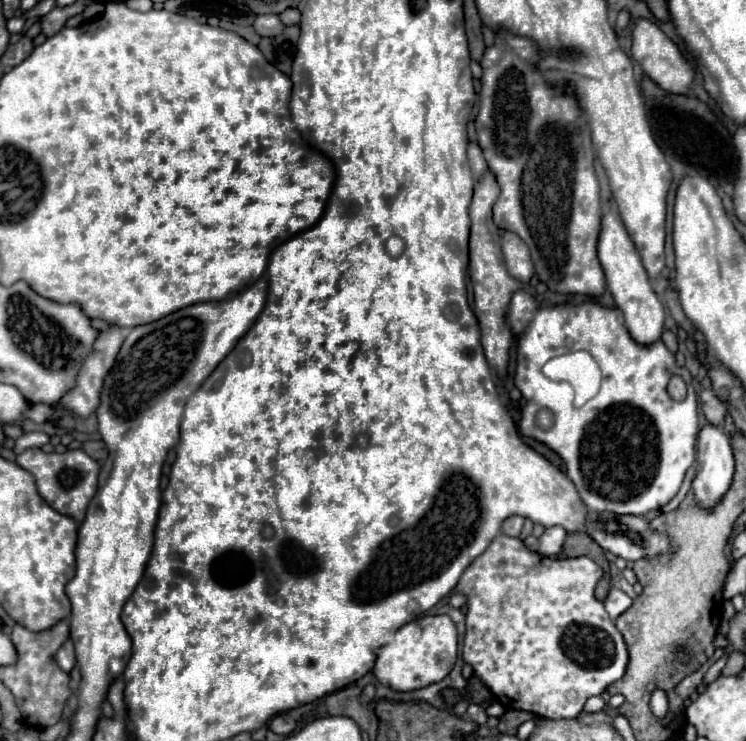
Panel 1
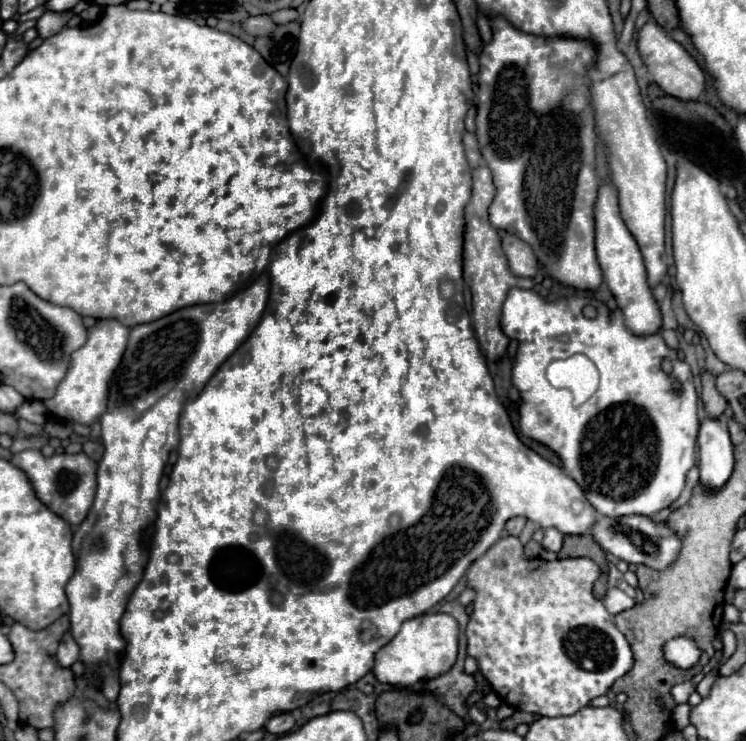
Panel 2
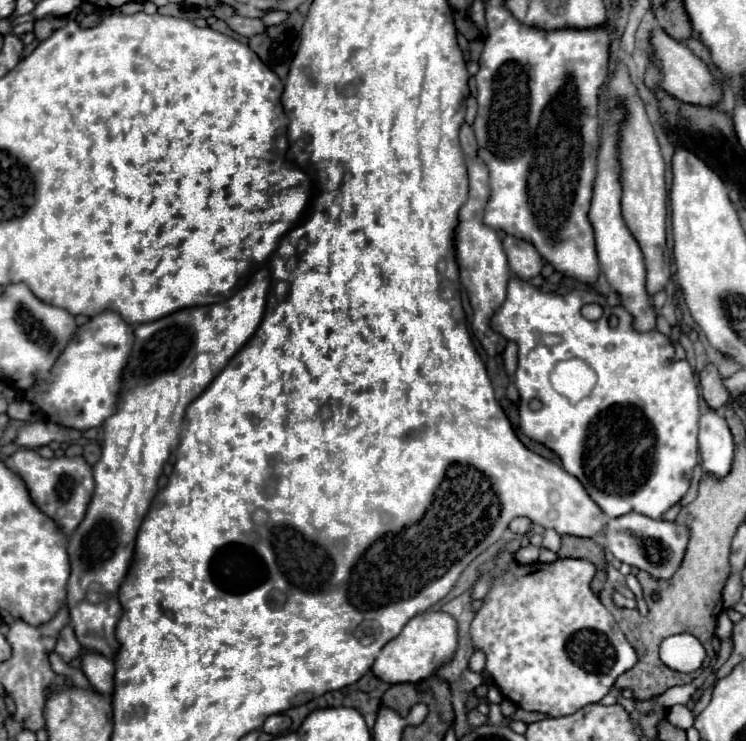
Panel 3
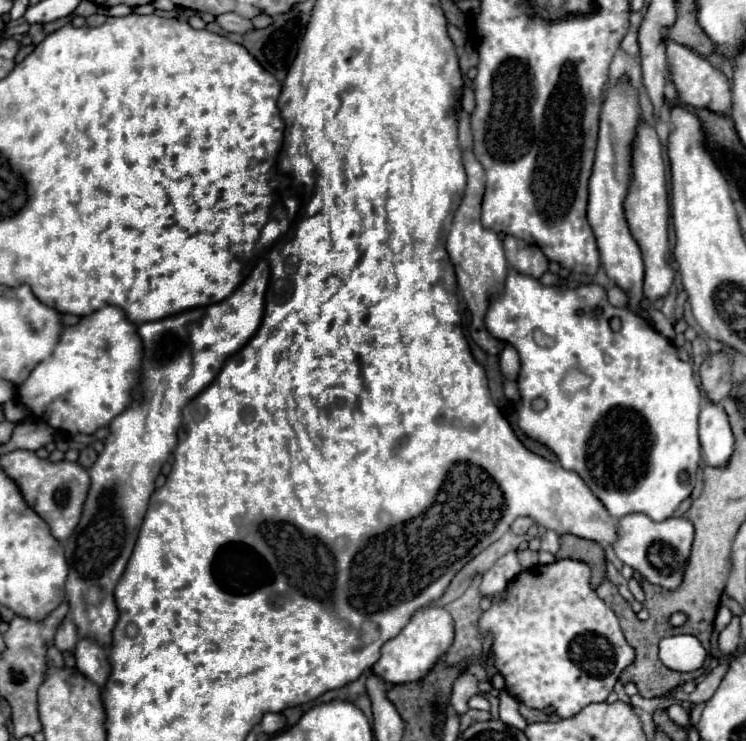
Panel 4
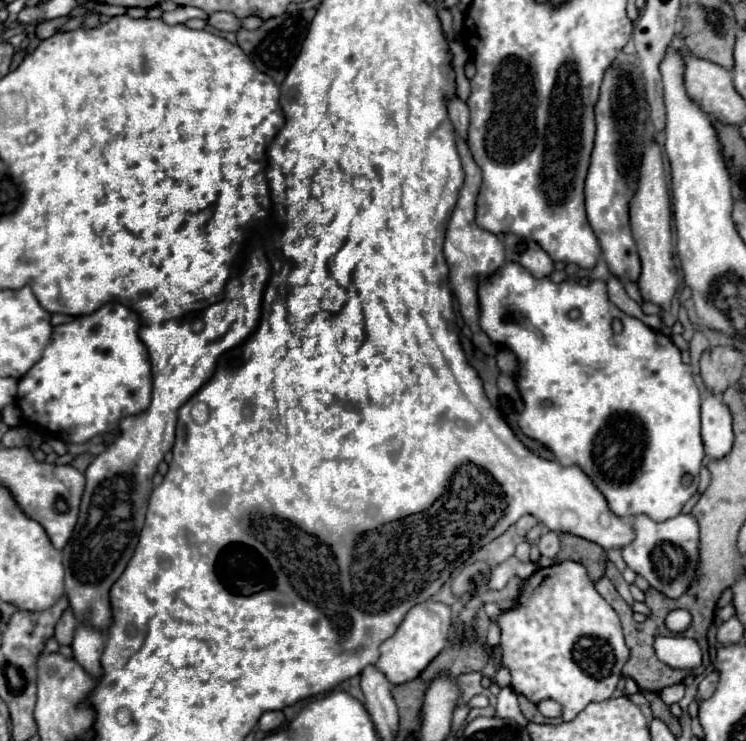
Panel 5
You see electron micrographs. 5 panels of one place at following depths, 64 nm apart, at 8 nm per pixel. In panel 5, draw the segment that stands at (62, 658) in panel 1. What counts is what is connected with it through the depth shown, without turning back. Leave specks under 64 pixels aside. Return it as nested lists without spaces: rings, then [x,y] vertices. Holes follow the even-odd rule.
[[[68,608],[58,624],[56,624],[56,632],[54,632],[54,638],[58,640],[58,644],[70,644],[72,642],[72,634],[74,634],[74,624],[76,624],[76,616],[74,612]]]

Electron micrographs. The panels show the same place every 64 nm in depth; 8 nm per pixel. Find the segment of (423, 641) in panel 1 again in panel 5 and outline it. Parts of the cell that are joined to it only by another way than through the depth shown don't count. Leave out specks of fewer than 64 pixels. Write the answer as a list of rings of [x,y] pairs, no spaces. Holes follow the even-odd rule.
[[[426,600],[422,604],[416,604],[410,608],[410,612],[404,616],[402,624],[380,646],[380,658],[376,662],[376,668],[384,672],[384,676],[392,684],[404,684],[408,680],[414,680],[436,656],[438,652],[448,644],[448,634],[452,626],[452,610],[444,602]]]

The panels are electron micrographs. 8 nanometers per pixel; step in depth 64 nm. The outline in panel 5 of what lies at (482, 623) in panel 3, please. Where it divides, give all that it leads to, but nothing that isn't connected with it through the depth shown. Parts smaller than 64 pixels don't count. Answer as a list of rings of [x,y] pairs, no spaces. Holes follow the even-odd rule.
[[[560,562],[548,568],[538,568],[522,588],[518,604],[498,618],[502,628],[502,664],[510,670],[514,692],[524,694],[532,702],[552,698],[563,707],[563,721],[573,720],[590,702],[602,702],[612,696],[622,676],[622,666],[628,660],[620,620],[614,608],[596,592],[586,568],[578,562]]]

